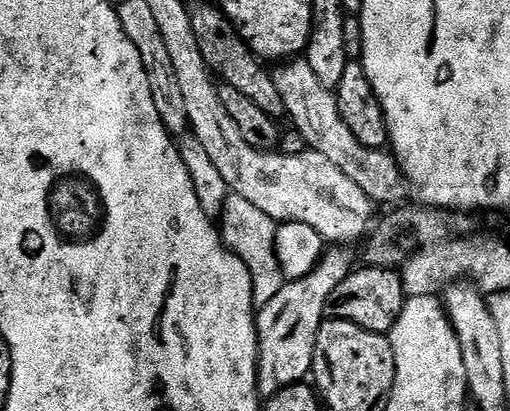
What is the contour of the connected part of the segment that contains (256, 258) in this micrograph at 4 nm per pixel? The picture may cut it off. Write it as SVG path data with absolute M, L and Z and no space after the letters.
M228 192L223 210L219 216L220 236L224 245L231 249L242 262L249 268L250 277L253 279L254 301L261 307L269 303L277 295L286 279L276 257L275 230L276 224L265 211L258 210L249 199L241 195Z

